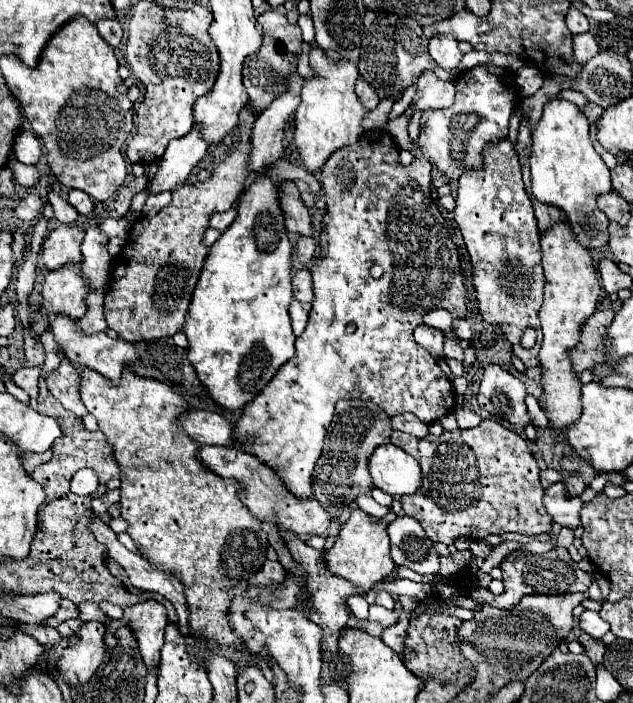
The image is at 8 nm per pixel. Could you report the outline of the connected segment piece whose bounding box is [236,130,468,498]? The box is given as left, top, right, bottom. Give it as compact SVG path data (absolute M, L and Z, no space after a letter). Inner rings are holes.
M376 130L376 132L364 132L360 136L360 140L352 146L340 148L336 150L328 162L322 166L322 192L326 196L326 214L322 218L322 226L326 232L326 246L322 248L320 258L314 258L312 266L310 266L310 274L312 274L312 282L314 282L314 302L312 302L312 310L310 310L310 320L308 326L304 330L304 334L300 338L296 338L296 356L292 360L288 360L284 366L280 366L280 370L276 372L276 376L272 378L272 382L262 390L262 394L258 394L254 398L254 402L250 402L242 416L236 422L236 436L240 436L240 440L248 440L248 444L244 444L244 452L256 456L258 460L262 460L262 464L266 464L268 468L272 468L280 480L284 482L284 486L288 488L288 492L296 494L296 498L310 498L312 496L312 470L316 466L316 460L320 458L322 446L324 446L324 436L326 430L334 418L334 404L340 398L360 398L360 400L372 400L380 410L384 410L390 418L396 414L404 414L410 412L414 414L420 422L424 424L432 424L436 420L440 420L442 416L450 414L454 410L454 390L450 380L446 378L446 374L440 370L440 366L436 364L436 360L430 356L430 352L426 348L422 348L420 344L414 342L412 332L416 326L424 324L422 316L434 308L446 308L452 312L454 318L464 318L464 314L468 312L466 308L466 288L462 284L462 276L460 276L460 260L456 254L456 246L450 238L450 228L444 226L444 218L436 206L436 200L432 198L430 192L430 172L432 172L432 164L426 158L416 158L412 160L410 166L402 168L398 164L398 146L394 142L394 138L384 132L384 130ZM378 264L384 268L384 276L380 280L374 280L370 276L370 266Z

